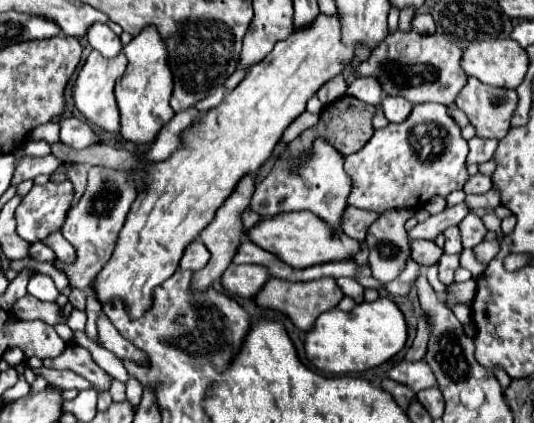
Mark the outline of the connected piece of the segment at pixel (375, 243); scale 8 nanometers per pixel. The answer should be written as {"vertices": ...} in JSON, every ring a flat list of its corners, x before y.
{"vertices":[[385,210,367,230,365,244,369,250,371,272,383,284,397,278,409,260,409,236,403,228,401,210]]}

